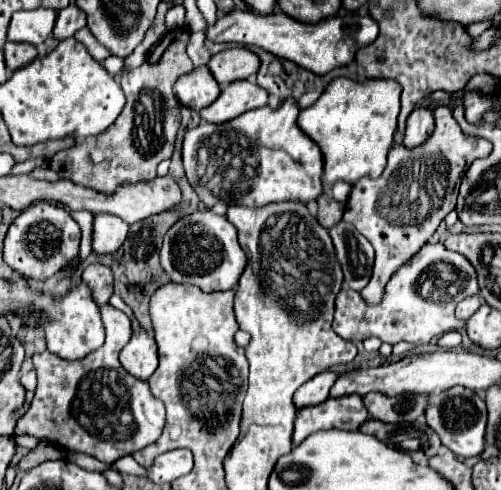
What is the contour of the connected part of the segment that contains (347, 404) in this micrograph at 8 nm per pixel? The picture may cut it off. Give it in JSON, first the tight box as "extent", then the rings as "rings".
{"extent":[293,395,369,445],"rings":[[[347,395],[339,399],[329,397],[327,401],[315,407],[303,407],[297,411],[293,445],[299,445],[307,435],[315,431],[327,431],[327,429],[353,431],[365,419],[369,419],[369,413],[365,411],[359,395]]]}

